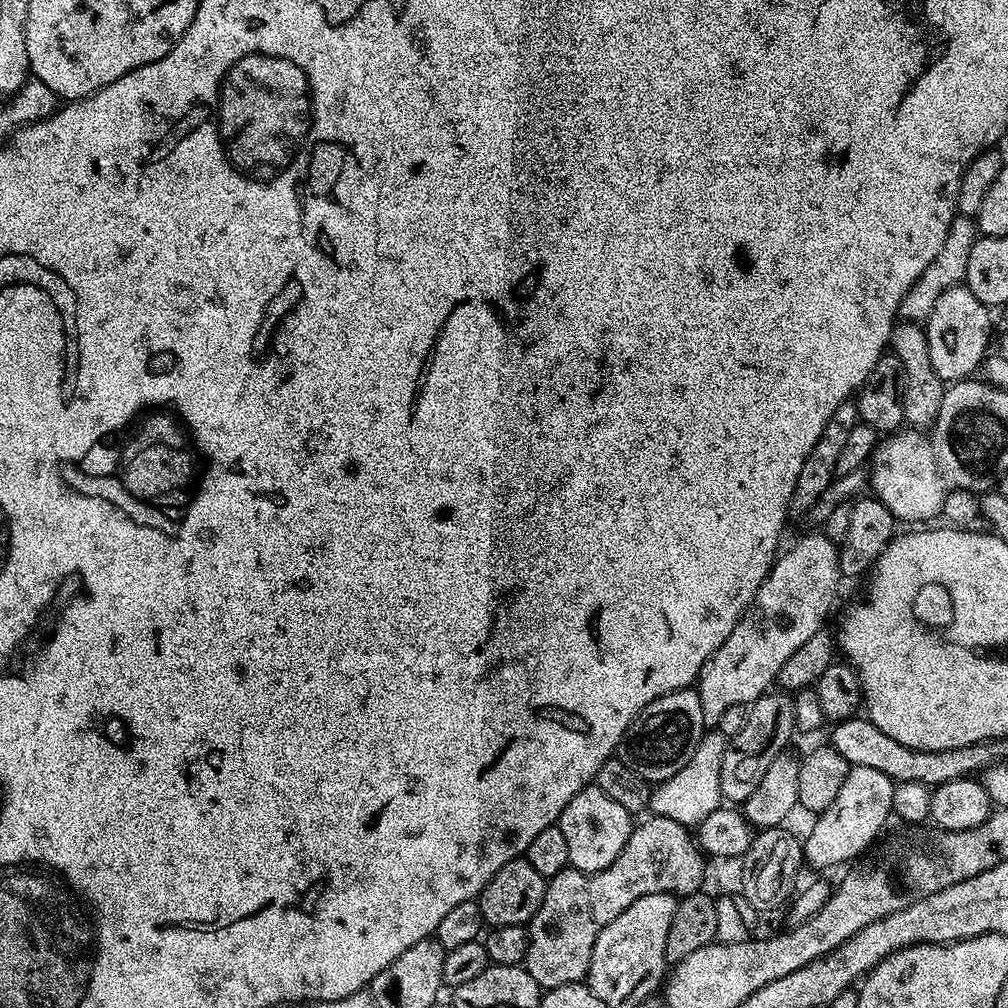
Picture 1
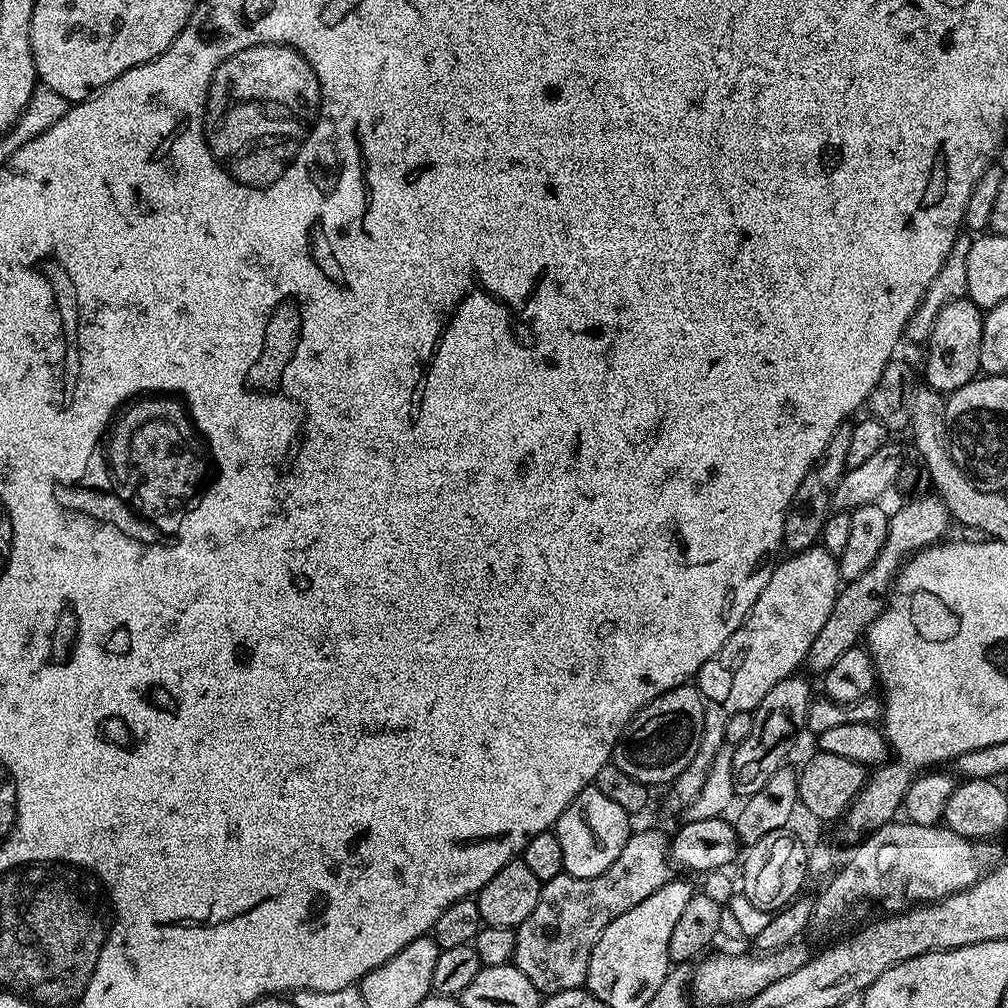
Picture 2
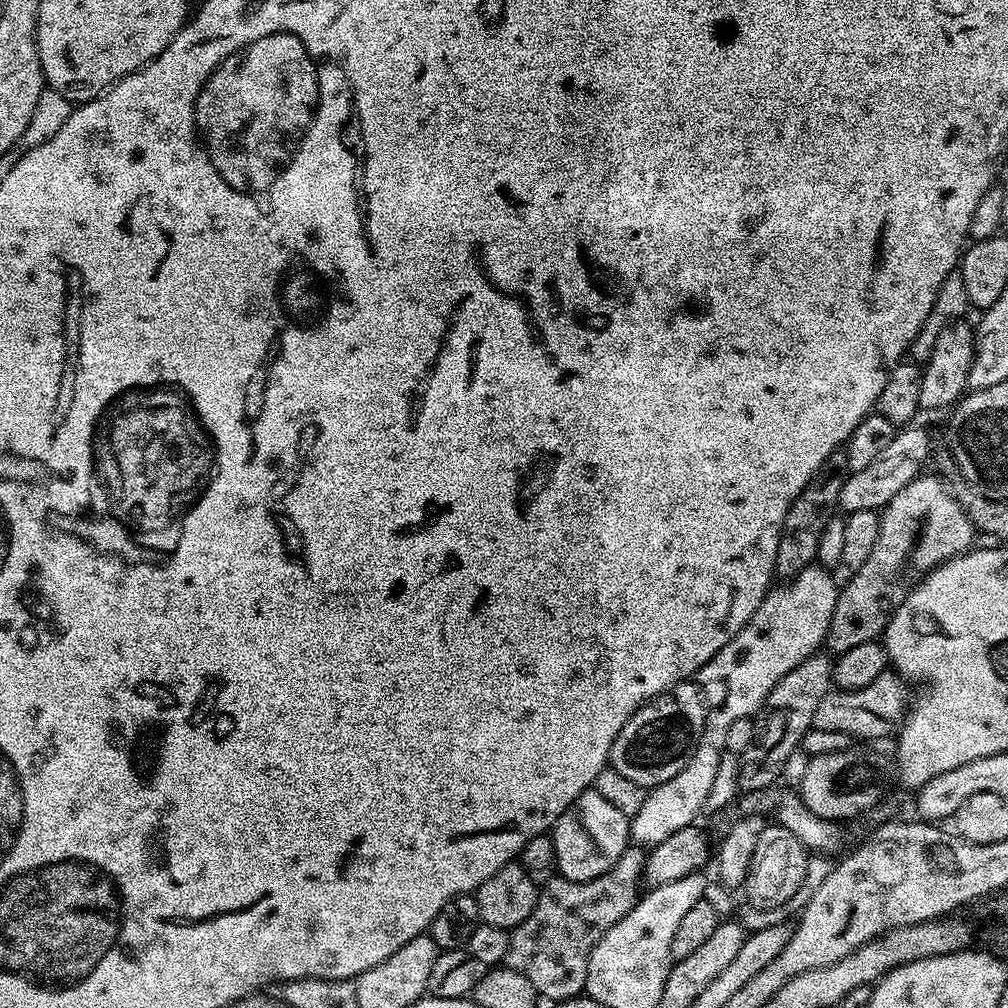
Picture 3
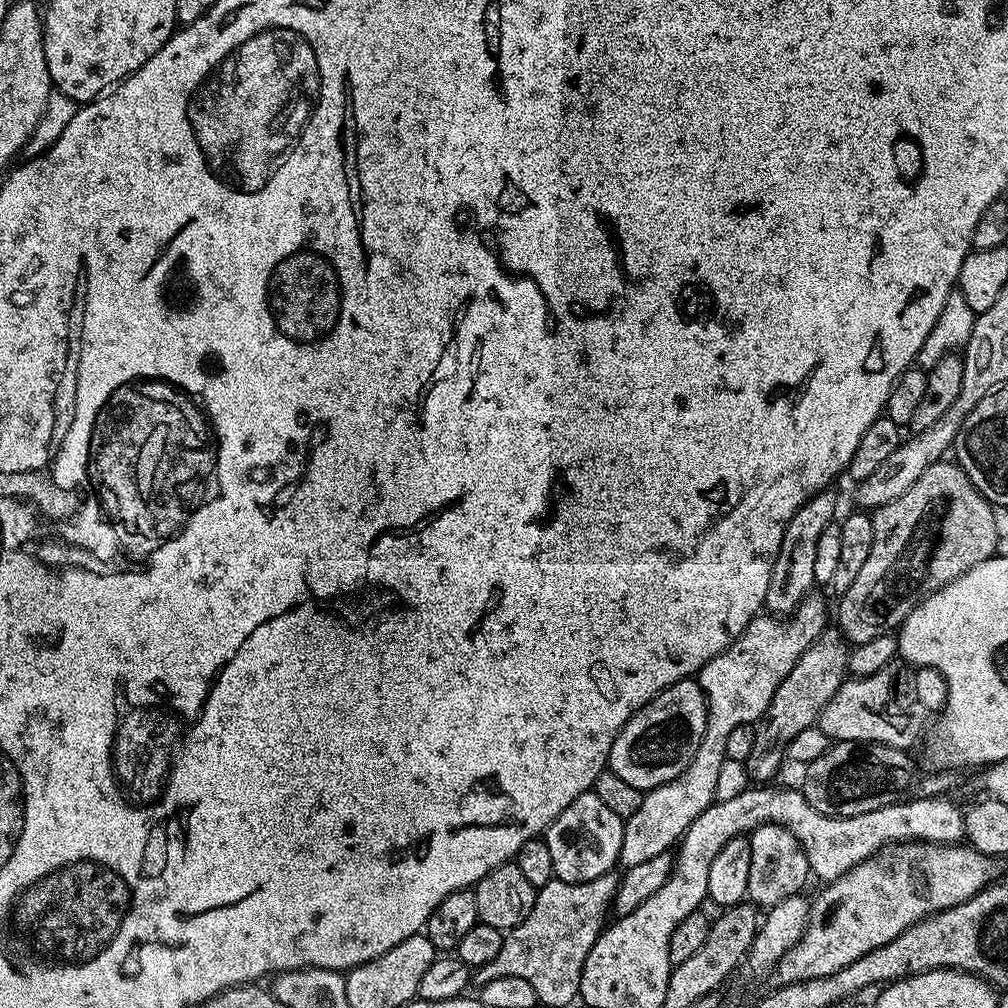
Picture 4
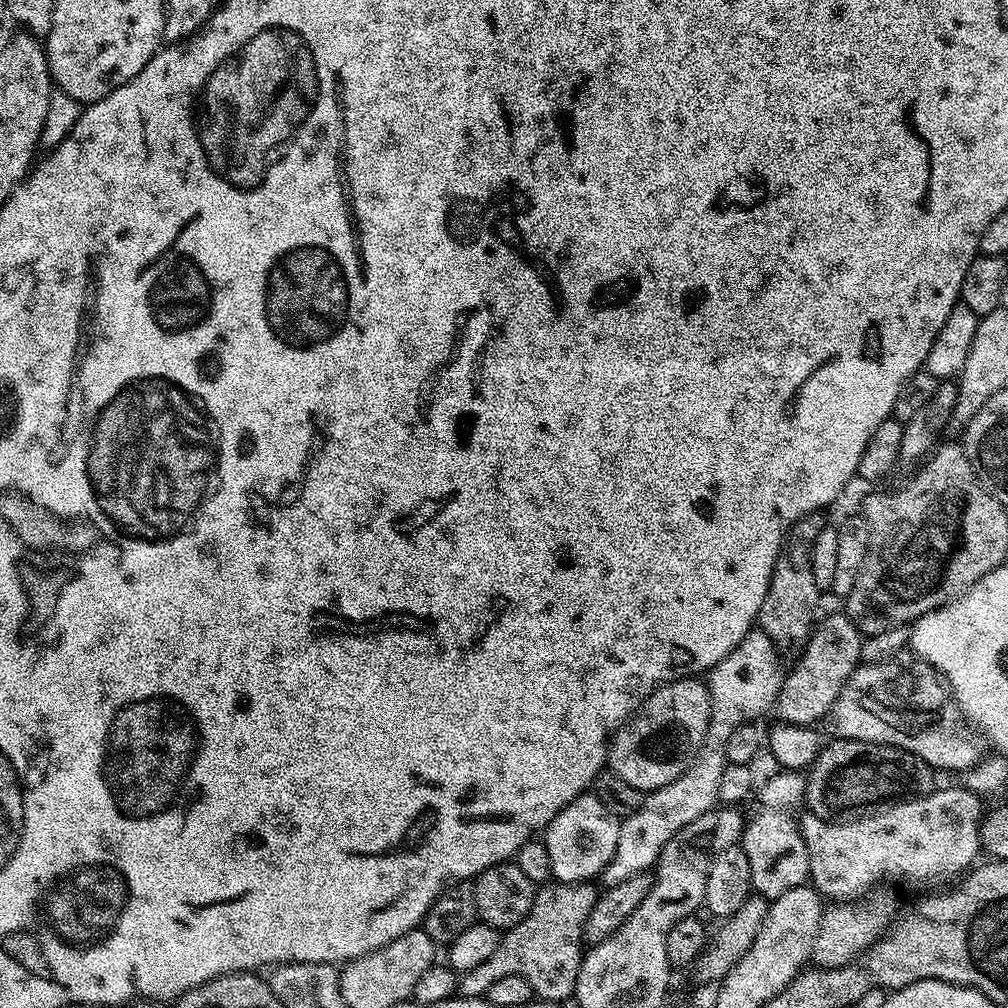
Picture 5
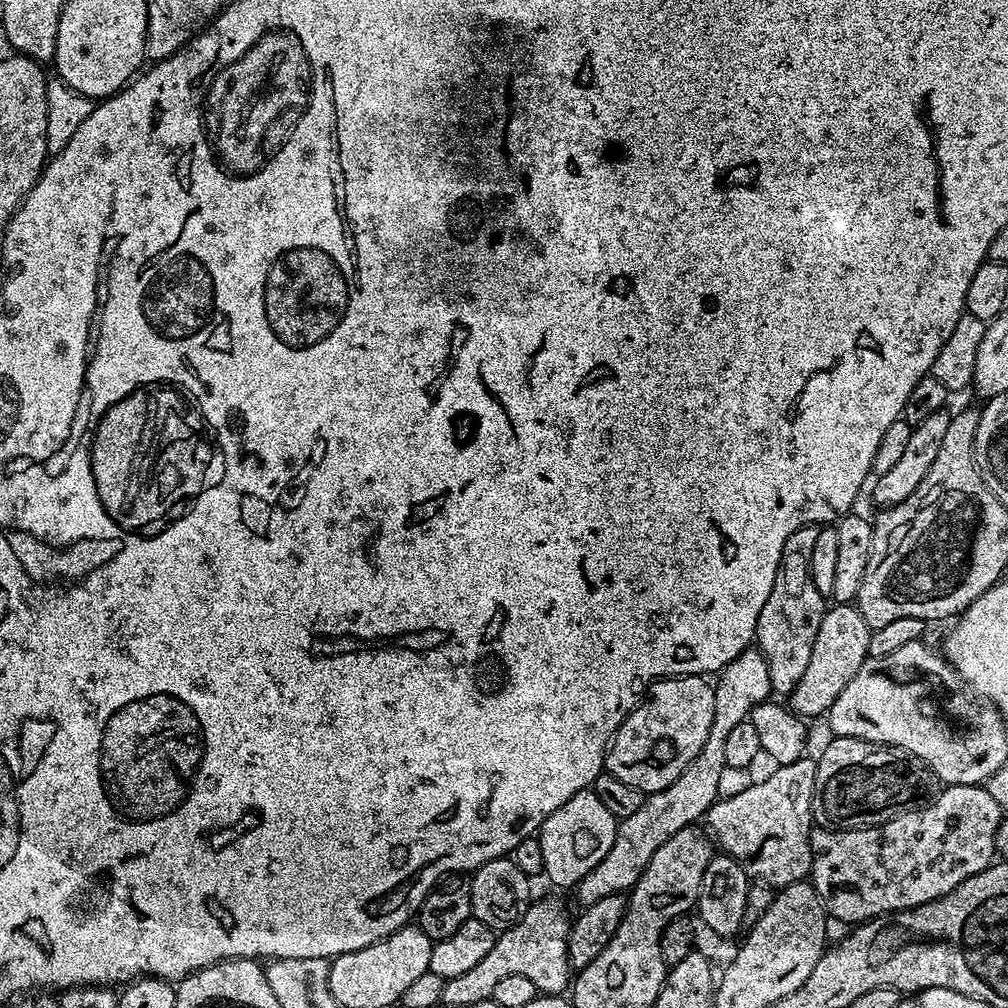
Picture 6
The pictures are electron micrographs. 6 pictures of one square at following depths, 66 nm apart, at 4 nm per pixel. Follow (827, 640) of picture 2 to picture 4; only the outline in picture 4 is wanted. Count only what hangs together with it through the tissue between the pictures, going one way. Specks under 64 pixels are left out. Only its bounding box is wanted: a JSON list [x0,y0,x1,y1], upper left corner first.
[834,458,1000,645]

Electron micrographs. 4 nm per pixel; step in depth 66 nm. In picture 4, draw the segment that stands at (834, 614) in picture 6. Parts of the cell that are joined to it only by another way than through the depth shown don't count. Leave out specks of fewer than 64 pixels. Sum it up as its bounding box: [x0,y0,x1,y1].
[746,626,849,781]

